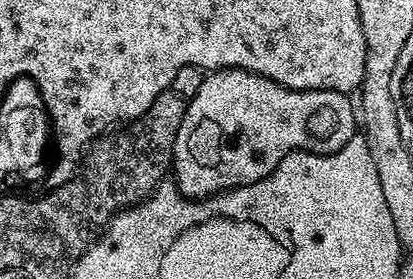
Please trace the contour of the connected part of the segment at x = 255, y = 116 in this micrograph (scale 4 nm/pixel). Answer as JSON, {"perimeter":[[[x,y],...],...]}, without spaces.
{"perimeter":[[[214,70],[206,73],[199,92],[195,92],[193,98],[188,99],[185,115],[179,124],[179,132],[175,136],[175,148],[173,149],[173,164],[171,167],[175,185],[181,191],[181,195],[190,200],[204,200],[212,198],[226,190],[234,190],[237,186],[255,184],[263,180],[274,168],[293,150],[306,150],[312,154],[334,154],[343,144],[347,144],[355,137],[355,106],[349,103],[350,99],[344,94],[334,90],[292,90],[283,84],[275,84],[275,80],[264,78],[258,74],[252,74],[246,70]]]}

